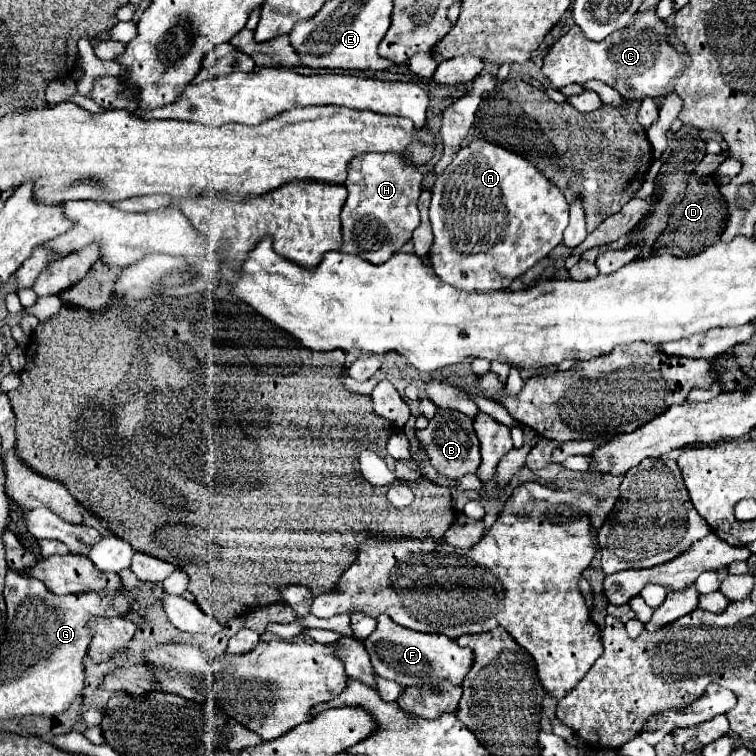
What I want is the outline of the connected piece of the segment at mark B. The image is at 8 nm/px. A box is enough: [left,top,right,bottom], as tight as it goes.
[417,409,481,479]

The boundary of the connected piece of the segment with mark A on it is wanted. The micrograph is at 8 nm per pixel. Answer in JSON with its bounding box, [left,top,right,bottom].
[429,139,569,291]

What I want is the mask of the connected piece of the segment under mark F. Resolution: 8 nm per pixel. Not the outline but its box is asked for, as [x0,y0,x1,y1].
[365,615,475,691]

